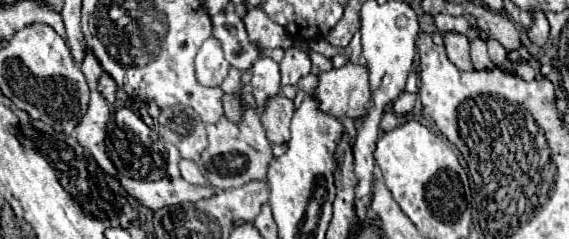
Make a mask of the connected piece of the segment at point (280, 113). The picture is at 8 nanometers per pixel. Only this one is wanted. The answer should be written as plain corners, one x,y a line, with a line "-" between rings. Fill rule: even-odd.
276,95
268,101
264,113
260,115
266,137
272,145
282,145
290,139
290,119
294,115
294,103
292,99
286,99
284,95

